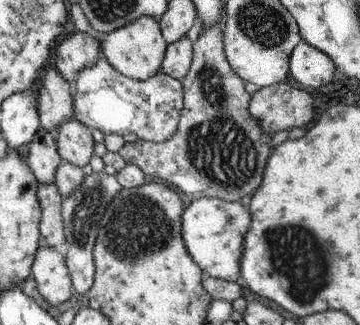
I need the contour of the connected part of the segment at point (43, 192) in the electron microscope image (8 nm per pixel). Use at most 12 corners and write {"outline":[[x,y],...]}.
{"outline":[[38,183],[41,242],[63,252],[61,205],[54,183]]}

